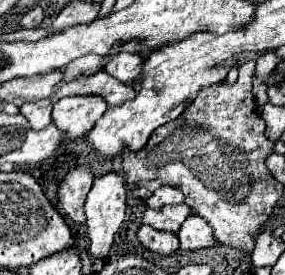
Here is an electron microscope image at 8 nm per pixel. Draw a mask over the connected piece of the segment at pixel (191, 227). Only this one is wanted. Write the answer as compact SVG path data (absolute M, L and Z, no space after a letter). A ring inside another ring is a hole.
M190 215L190 219L186 219L182 223L182 227L176 235L180 239L180 249L202 249L202 247L216 245L212 227L196 215Z

